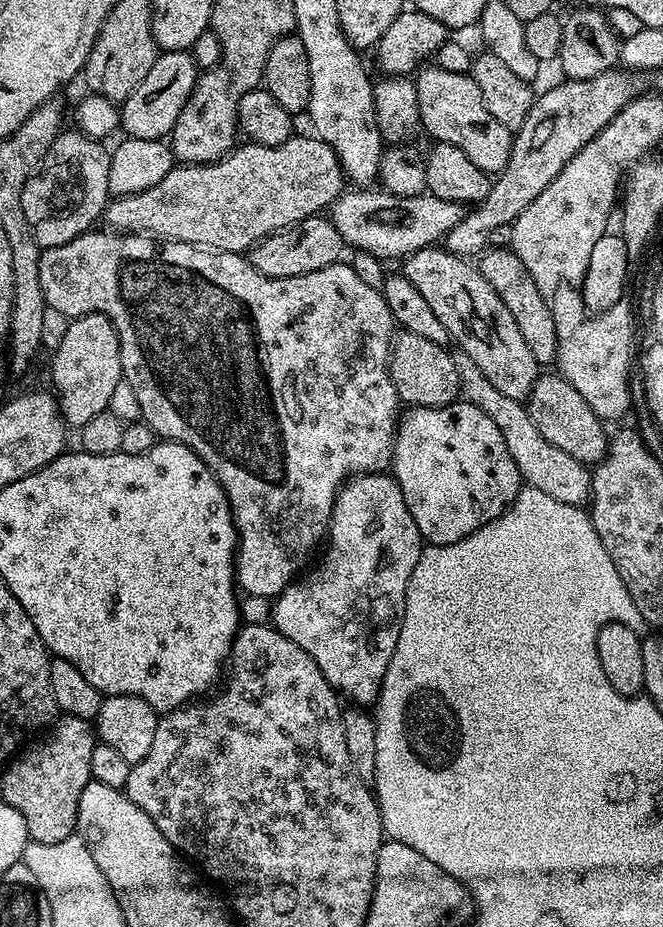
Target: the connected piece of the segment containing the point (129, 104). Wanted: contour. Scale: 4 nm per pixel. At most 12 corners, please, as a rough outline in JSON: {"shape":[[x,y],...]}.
{"shape":[[191,51],[160,52],[119,105],[125,137],[171,137],[196,85]]}

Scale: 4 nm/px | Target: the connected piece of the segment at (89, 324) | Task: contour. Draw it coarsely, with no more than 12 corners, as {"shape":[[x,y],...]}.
{"shape":[[101,312],[75,317],[51,353],[65,425],[108,411],[123,377]]}

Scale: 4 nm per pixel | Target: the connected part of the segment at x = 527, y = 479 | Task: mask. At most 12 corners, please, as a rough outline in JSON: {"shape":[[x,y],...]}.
{"shape":[[452,352],[460,396],[498,430],[527,487],[584,506],[589,465],[542,434],[527,407],[506,398]]}

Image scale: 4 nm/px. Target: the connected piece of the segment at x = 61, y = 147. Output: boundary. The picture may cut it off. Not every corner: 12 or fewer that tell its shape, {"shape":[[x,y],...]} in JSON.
{"shape":[[61,131],[22,190],[42,250],[110,203],[111,151]]}

